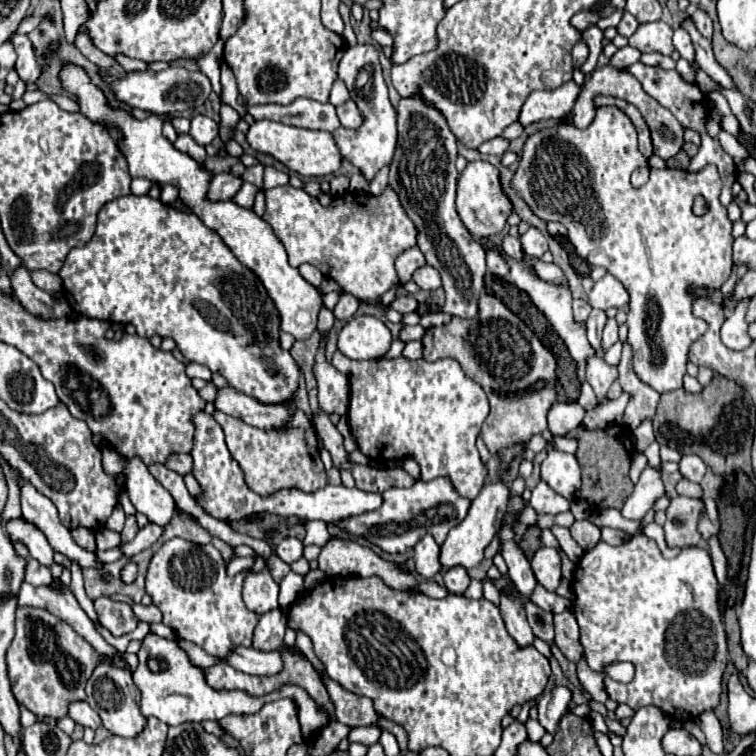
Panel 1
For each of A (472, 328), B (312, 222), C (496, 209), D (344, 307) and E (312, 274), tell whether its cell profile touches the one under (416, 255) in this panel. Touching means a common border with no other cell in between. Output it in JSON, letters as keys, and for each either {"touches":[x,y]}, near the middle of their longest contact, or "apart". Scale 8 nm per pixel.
{"A":"apart","B":{"touches":[395,261]},"C":"apart","D":"apart","E":"apart"}

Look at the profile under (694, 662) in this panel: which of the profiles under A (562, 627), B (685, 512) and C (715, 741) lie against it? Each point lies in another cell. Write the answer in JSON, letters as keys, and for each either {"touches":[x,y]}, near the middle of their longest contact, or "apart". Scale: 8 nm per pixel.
{"A":{"touches":[579,631]},"B":{"touches":[690,546]},"C":{"touches":[703,712]}}

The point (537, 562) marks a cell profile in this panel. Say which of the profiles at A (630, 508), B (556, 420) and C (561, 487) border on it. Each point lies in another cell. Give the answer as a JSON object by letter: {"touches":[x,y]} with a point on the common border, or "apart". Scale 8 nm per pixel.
{"A":"apart","B":"apart","C":"apart"}

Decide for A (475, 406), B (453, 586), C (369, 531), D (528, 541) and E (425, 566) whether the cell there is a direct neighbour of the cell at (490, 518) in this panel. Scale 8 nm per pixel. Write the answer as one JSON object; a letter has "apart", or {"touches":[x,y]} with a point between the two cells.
{"A":{"touches":[478,492]},"B":{"touches":[456,566]},"C":{"touches":[457,524]},"D":"apart","E":{"touches":[440,559]}}

